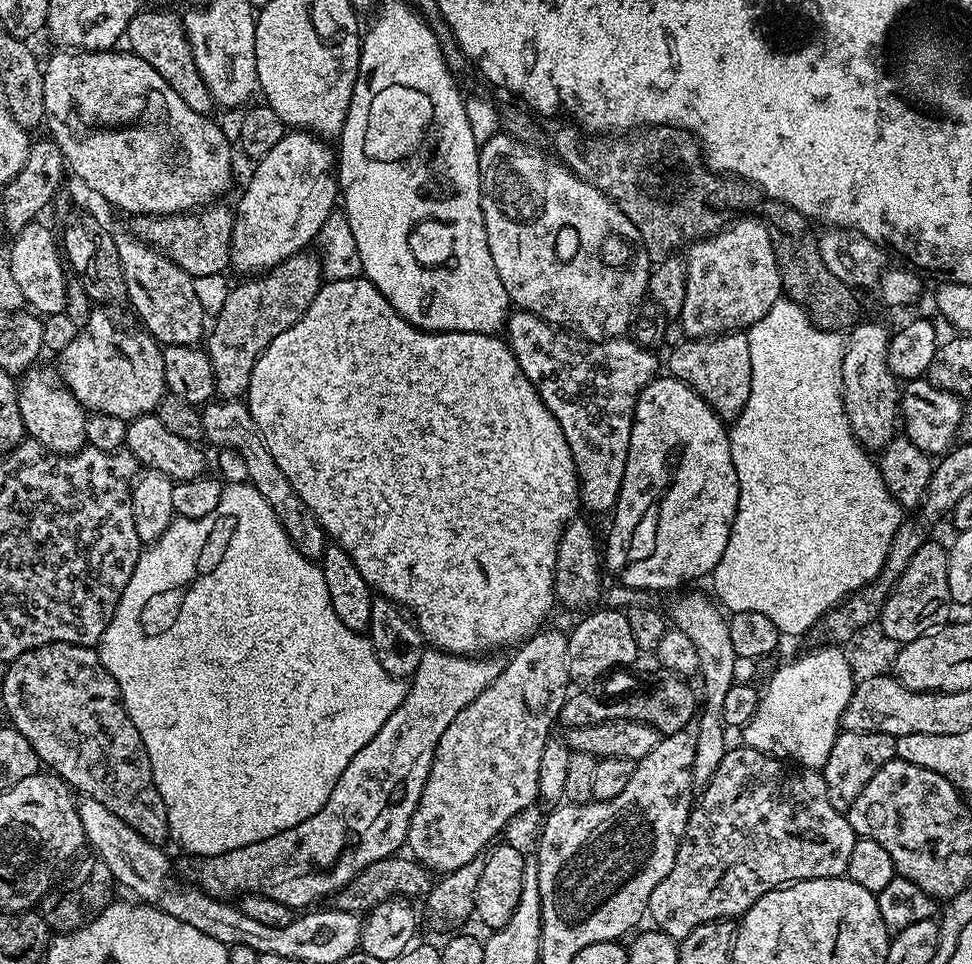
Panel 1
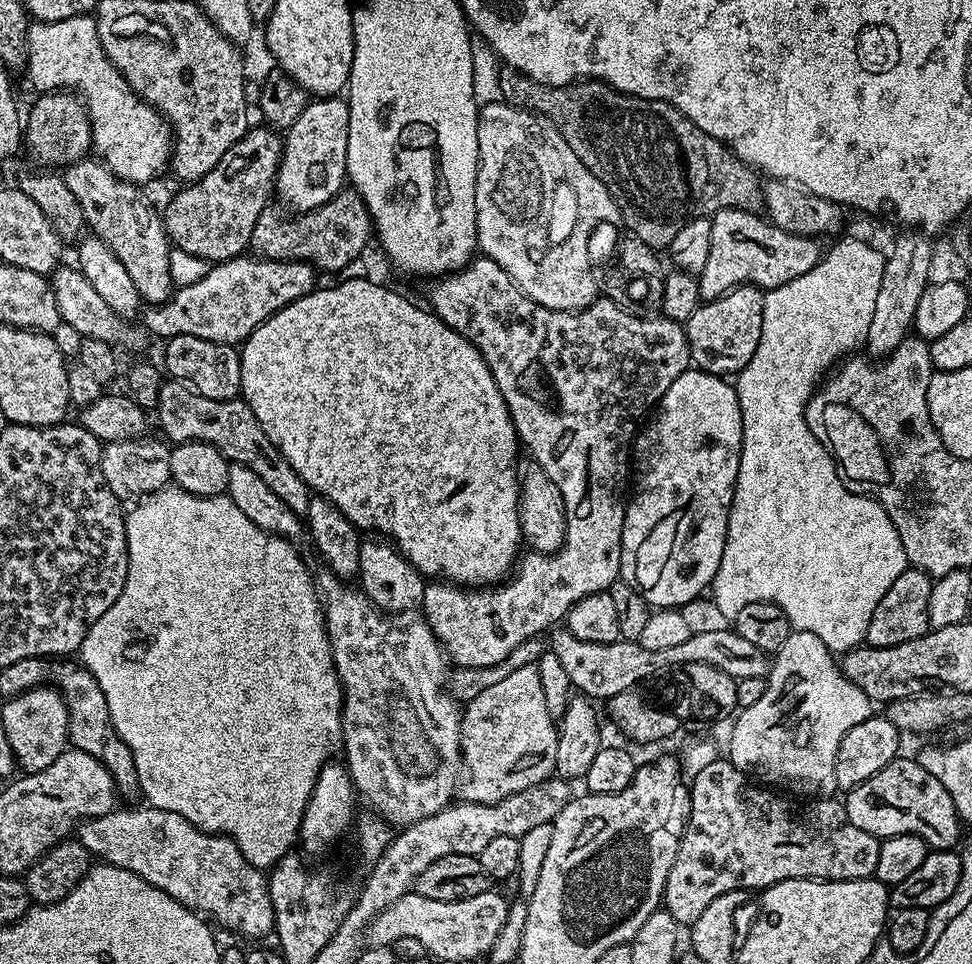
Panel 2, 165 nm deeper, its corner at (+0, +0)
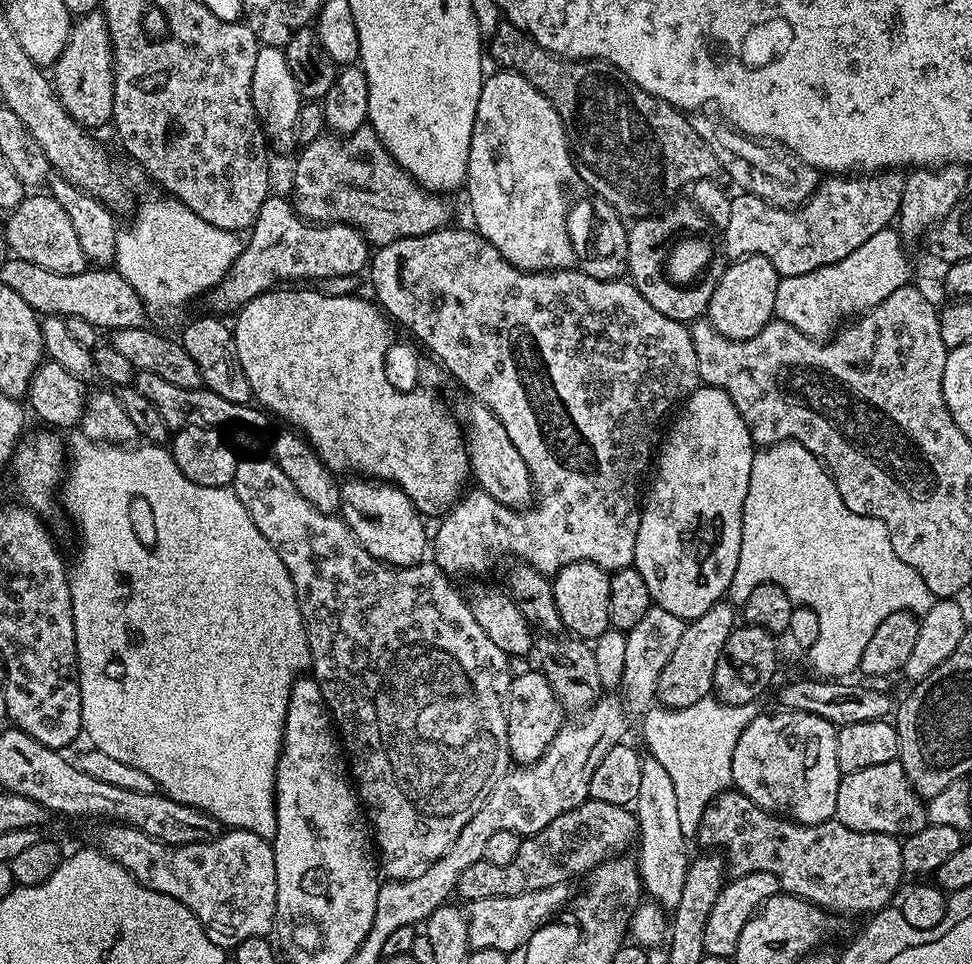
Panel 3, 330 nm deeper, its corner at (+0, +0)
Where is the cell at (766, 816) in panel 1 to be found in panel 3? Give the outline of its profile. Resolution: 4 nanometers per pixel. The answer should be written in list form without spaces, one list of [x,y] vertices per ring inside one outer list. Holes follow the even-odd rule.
[[[735,790],[718,793],[710,806],[706,806],[698,840],[708,847],[705,849],[719,850],[722,853],[727,871],[732,876],[751,872],[774,874],[787,895],[809,900],[811,904],[817,904],[819,908],[833,914],[845,914],[851,908],[857,908],[865,914],[882,911],[897,899],[901,891],[900,879],[905,879],[906,876],[902,866],[901,841],[897,837],[889,836],[886,832],[850,830],[850,826],[842,826],[842,822],[835,818],[817,824],[799,824],[796,820],[758,806],[753,800],[746,798],[746,794]]]

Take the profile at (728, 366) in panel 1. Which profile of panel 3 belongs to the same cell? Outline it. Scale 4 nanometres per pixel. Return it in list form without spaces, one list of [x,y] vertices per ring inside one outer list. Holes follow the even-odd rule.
[[[741,256],[733,259],[720,275],[718,286],[708,303],[708,323],[714,326],[714,330],[718,330],[718,334],[731,340],[754,338],[754,334],[771,324],[776,315],[774,298],[778,298],[781,279],[770,258]]]

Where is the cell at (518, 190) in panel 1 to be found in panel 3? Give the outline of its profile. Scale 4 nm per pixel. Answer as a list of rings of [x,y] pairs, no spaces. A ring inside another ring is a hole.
[[[496,70],[496,73],[485,75],[484,85],[478,94],[478,110],[474,118],[474,130],[470,138],[470,158],[468,159],[468,178],[466,181],[466,193],[468,192],[468,204],[472,207],[472,220],[475,231],[479,232],[498,254],[502,254],[514,267],[521,268],[524,272],[559,272],[573,267],[578,260],[578,255],[571,245],[570,234],[567,232],[567,218],[570,215],[568,209],[568,191],[572,188],[572,176],[577,175],[578,164],[570,151],[568,133],[564,130],[564,123],[560,121],[560,115],[554,110],[554,106],[541,94],[524,76],[517,72]]]

